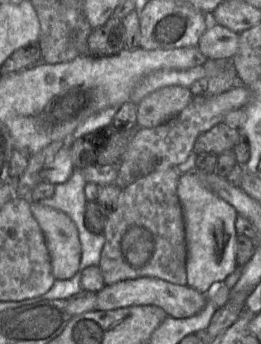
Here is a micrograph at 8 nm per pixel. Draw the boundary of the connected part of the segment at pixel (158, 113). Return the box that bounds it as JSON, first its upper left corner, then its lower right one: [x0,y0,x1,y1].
[137,85,193,127]

